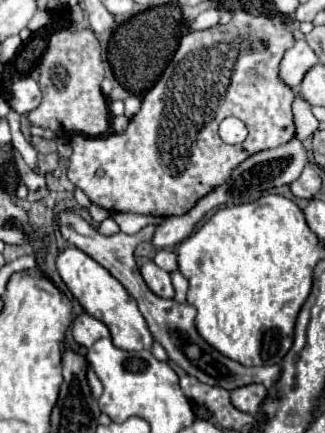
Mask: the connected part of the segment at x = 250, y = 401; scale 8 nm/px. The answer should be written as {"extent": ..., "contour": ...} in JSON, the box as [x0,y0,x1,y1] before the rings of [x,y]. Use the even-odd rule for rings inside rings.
{"extent":[231,383,267,415],"contour":[[[251,383],[251,385],[243,385],[243,387],[237,387],[231,391],[231,403],[249,413],[249,415],[257,415],[259,413],[259,405],[263,403],[263,399],[267,397],[267,389],[261,385],[261,383]]]}

